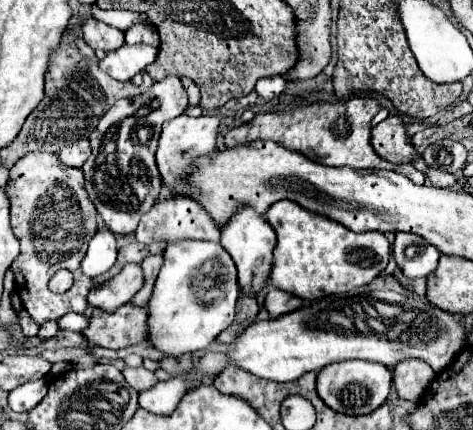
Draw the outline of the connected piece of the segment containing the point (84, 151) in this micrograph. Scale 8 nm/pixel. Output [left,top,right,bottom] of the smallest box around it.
[58,139,90,167]

